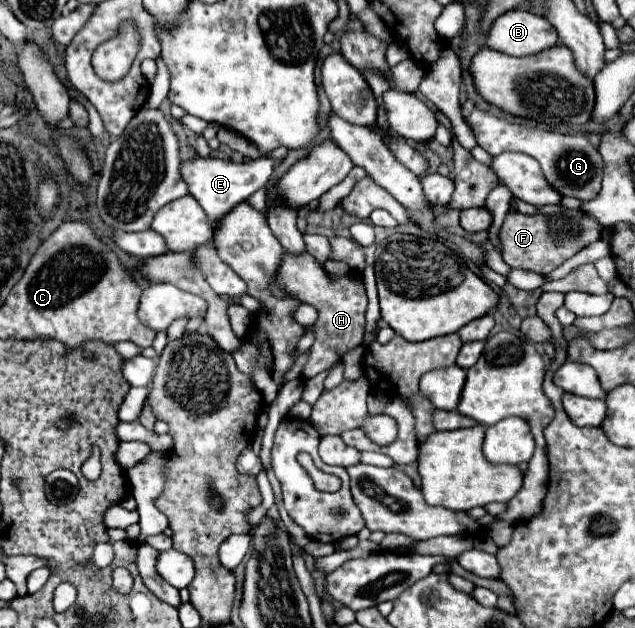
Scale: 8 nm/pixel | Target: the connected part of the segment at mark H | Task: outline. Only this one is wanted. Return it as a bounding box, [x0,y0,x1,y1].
[272,253,368,379]

